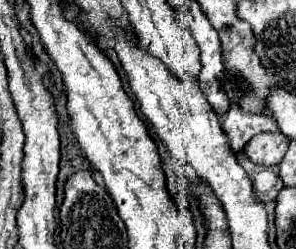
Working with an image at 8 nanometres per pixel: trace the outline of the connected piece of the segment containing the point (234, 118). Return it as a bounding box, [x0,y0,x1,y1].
[220,103,280,151]

